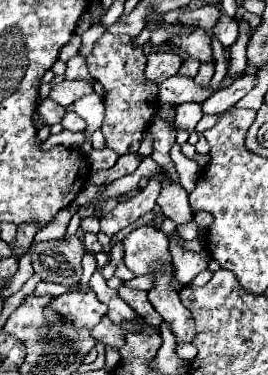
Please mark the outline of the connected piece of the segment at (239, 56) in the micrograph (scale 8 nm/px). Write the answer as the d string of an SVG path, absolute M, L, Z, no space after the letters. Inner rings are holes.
M239 21L239 25L241 25L241 35L235 41L235 45L231 47L231 61L229 61L229 69L227 69L229 77L245 75L245 69L247 69L245 47L247 47L247 37L251 35L251 27L245 21Z

